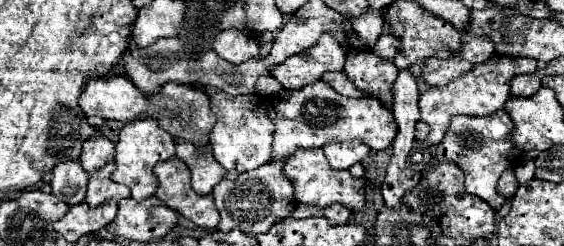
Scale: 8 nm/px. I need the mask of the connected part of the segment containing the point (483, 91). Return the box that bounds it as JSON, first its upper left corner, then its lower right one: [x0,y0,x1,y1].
[420,56,538,144]

